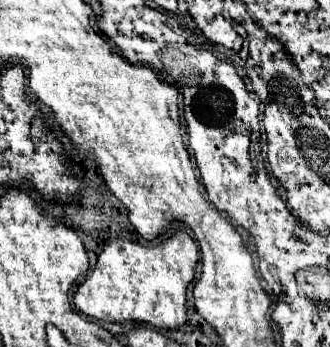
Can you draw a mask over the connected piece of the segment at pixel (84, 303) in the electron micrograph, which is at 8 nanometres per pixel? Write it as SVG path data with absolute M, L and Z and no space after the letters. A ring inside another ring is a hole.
M178 229L172 237L158 241L154 247L144 247L138 241L112 241L104 247L102 255L98 257L98 263L96 263L94 271L86 277L84 283L78 285L78 291L74 293L74 305L82 315L88 315L88 317L94 317L94 319L100 319L100 321L108 321L108 323L146 323L146 325L152 325L156 329L180 329L180 327L186 325L186 289L196 279L196 263L198 263L198 247L196 247L196 243L192 241L192 237L188 235L186 229Z

